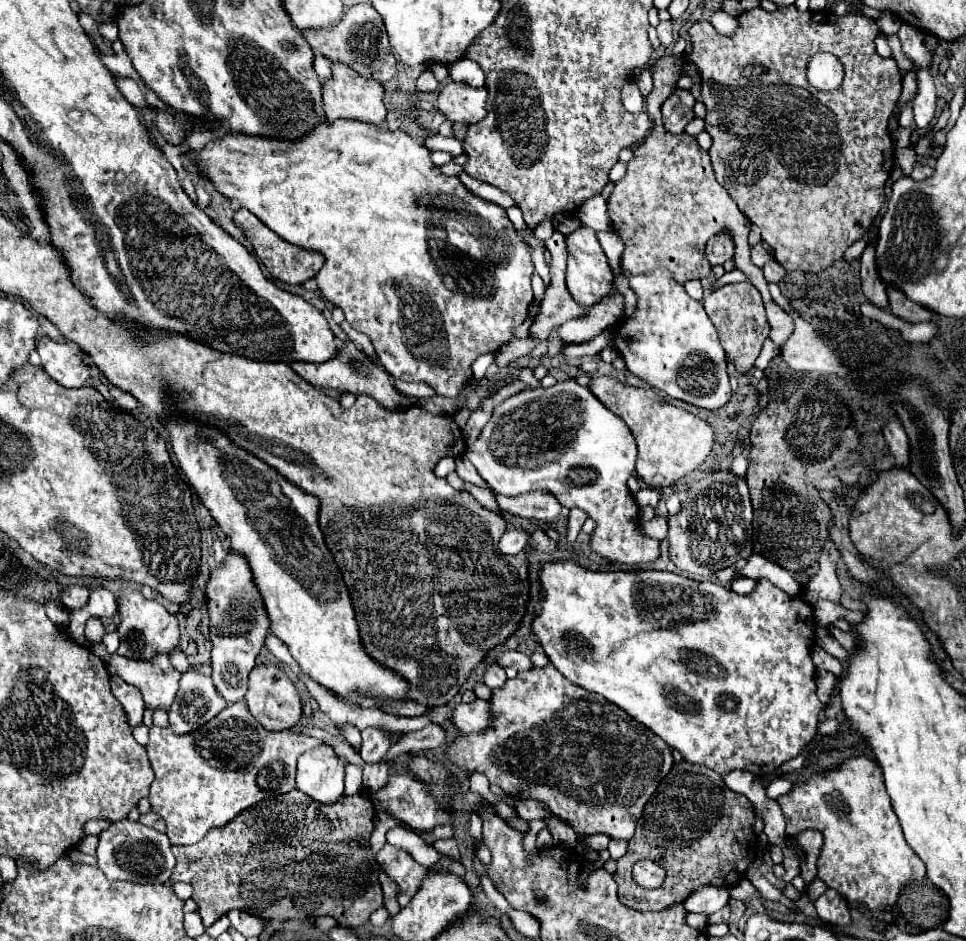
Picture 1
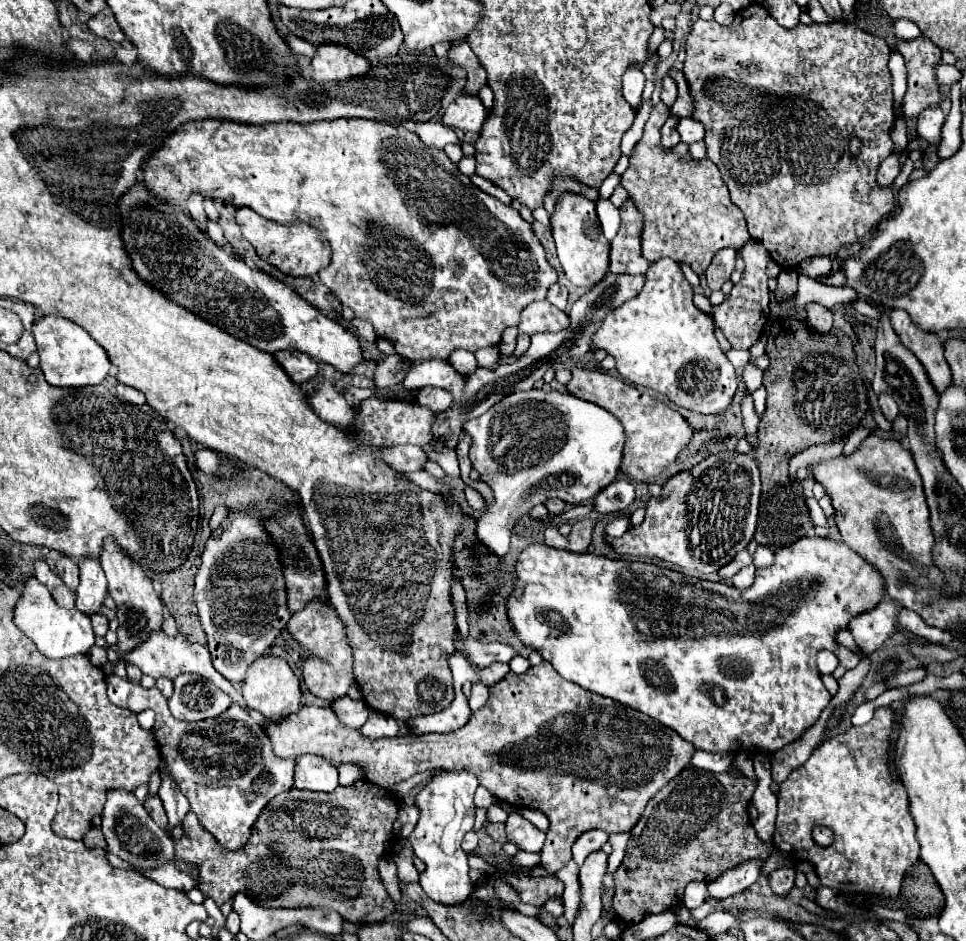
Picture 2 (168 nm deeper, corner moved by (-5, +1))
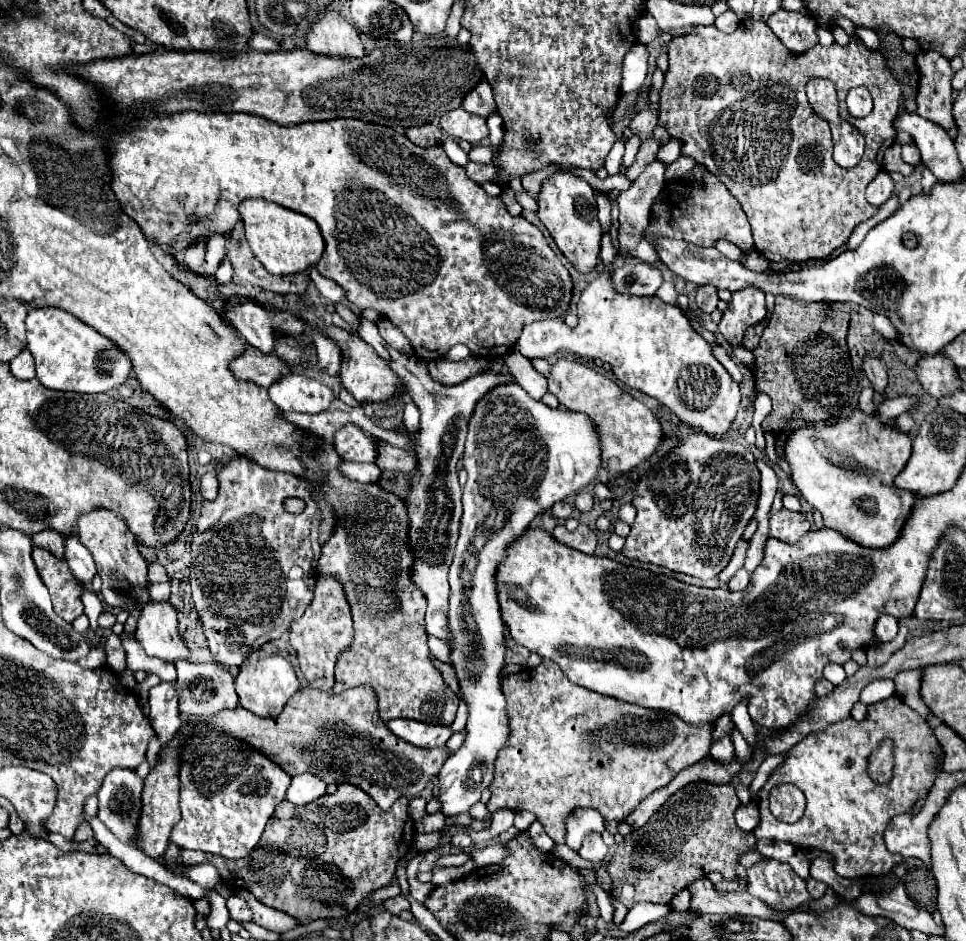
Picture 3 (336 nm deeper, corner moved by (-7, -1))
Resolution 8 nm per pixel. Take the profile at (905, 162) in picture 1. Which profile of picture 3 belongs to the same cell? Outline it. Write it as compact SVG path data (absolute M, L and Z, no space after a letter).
M893 195L893 197L889 197L889 199L879 207L879 211L877 211L877 215L873 215L873 219L867 219L867 221L865 221L865 225L867 225L869 229L875 227L877 223L885 221L887 217L891 217L891 215L897 211L897 207L899 207L899 197Z

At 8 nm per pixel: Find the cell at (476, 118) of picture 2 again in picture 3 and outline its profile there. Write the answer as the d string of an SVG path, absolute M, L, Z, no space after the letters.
M463 107L453 109L441 117L441 129L453 135L455 139L465 139L471 145L477 145L483 137L489 135L487 121L479 115L465 111Z

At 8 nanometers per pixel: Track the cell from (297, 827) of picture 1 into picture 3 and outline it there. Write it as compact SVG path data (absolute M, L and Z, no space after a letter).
M341 783L335 793L307 805L281 801L259 845L243 859L231 861L185 849L183 861L187 865L213 863L229 885L251 891L263 905L285 911L307 925L315 919L349 917L367 895L391 881L397 861L413 847L413 837L407 797L399 797L389 811L383 811L363 789Z

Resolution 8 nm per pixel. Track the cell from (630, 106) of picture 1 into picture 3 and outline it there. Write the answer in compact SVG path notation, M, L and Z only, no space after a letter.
M637 43L637 47L633 47L623 61L623 83L621 83L621 91L623 93L633 93L639 91L645 85L647 79L647 49L645 45Z

